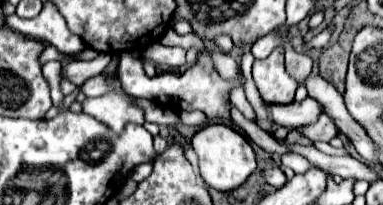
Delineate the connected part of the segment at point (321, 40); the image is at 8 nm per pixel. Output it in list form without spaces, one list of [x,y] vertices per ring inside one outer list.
[[[333,28],[324,29],[321,33],[316,35],[310,41],[305,42],[305,45],[308,48],[316,48],[316,49],[324,48],[329,42],[332,31],[333,31]]]

